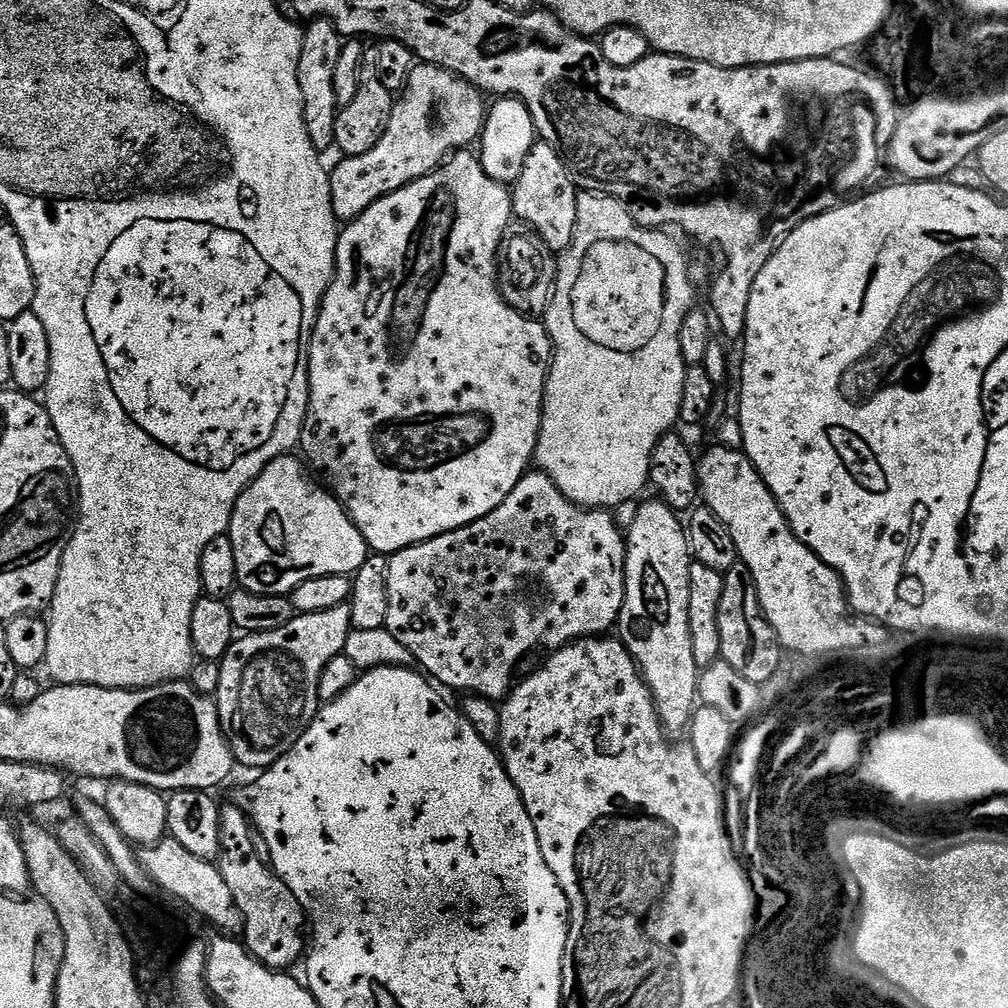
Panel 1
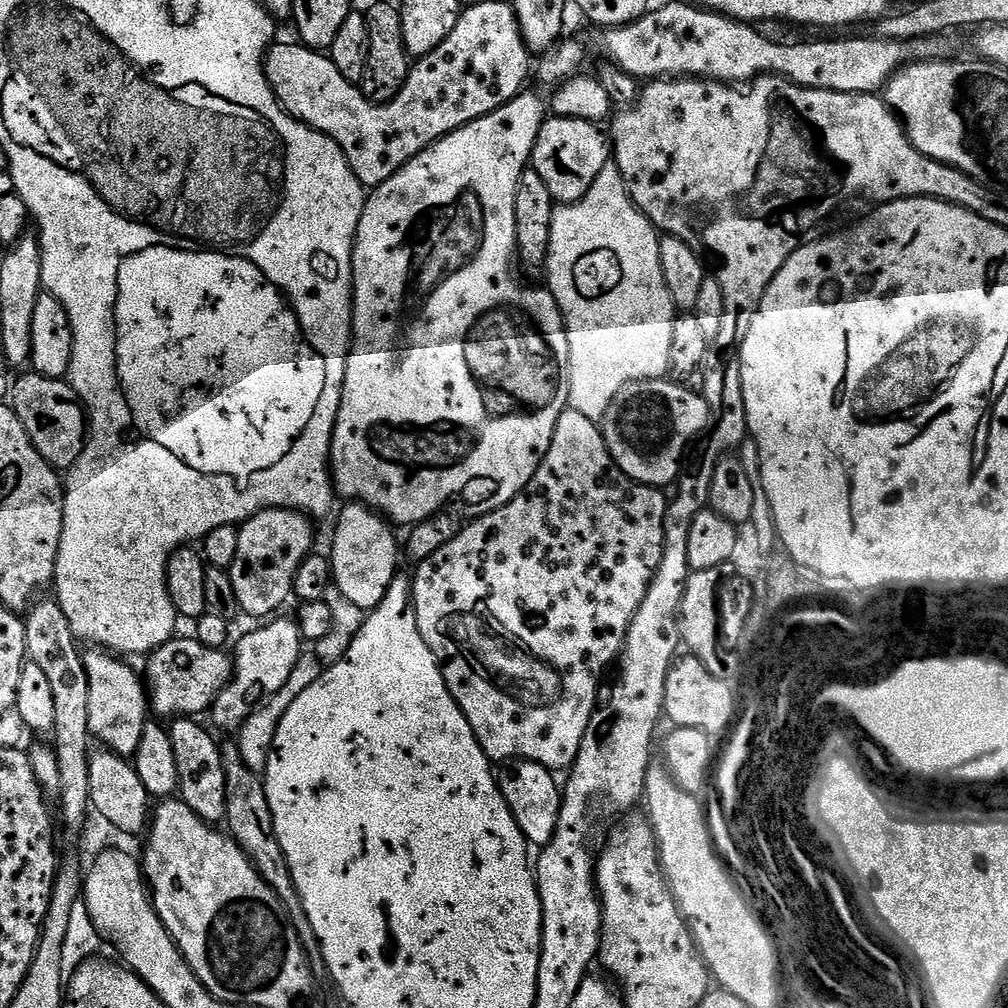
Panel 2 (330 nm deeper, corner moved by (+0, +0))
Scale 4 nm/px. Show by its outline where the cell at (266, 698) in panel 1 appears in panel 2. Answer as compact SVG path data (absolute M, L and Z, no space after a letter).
M348 502L340 512L336 533L332 536L332 579L346 598L362 609L371 610L386 598L393 580L398 575L396 559L402 548L396 545L393 525L374 508L359 502Z

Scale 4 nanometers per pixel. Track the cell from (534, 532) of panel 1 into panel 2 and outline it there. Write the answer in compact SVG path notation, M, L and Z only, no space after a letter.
M569 406L558 418L550 450L536 467L534 478L530 478L523 492L519 492L502 507L477 515L473 524L465 523L460 533L450 542L446 542L442 550L430 554L430 558L415 565L416 576L411 577L412 605L418 618L418 630L422 638L426 638L426 646L430 646L430 650L439 660L446 686L456 699L456 705L462 710L466 722L470 722L470 730L474 730L474 738L478 738L489 760L533 760L553 770L571 769L572 763L578 758L586 726L590 726L590 718L596 709L596 698L602 687L600 679L603 678L608 663L611 660L613 663L624 648L630 622L638 606L642 606L642 598L650 586L652 575L662 562L667 509L668 502L661 489L631 480L614 462L604 441L601 425L586 418L586 414L578 414L578 410Z

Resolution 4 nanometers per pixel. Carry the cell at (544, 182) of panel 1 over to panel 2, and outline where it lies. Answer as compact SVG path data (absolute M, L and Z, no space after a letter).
M557 115L545 119L540 127L530 166L546 182L546 190L550 190L557 205L577 204L610 162L610 140L600 133L600 128L599 123L590 120Z

